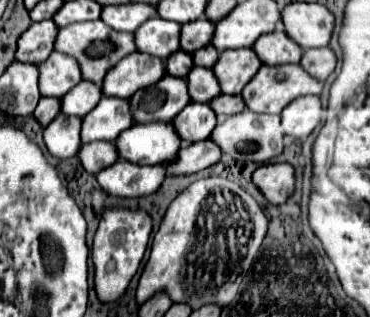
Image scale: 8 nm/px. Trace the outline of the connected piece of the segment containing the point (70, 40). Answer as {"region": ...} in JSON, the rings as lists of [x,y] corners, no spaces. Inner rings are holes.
{"region":[[[99,19],[95,22],[79,22],[79,24],[69,24],[65,28],[59,28],[55,50],[67,52],[69,56],[75,56],[75,60],[79,60],[79,66],[83,68],[83,80],[89,80],[89,82],[95,82],[101,86],[105,74],[121,58],[135,52],[137,46],[135,46],[135,34],[133,32],[117,32]]]}

